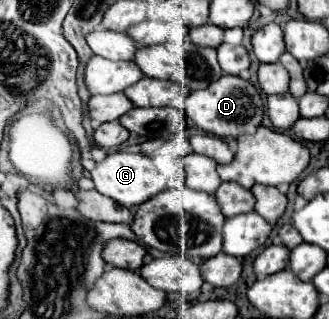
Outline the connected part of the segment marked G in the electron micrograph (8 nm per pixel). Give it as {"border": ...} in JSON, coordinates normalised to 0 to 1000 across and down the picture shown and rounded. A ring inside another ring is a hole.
{"border":[[[380,473],[331,480],[319,505],[289,517],[289,530],[277,536],[277,561],[301,605],[337,618],[350,636],[374,649],[410,649],[502,592],[502,567],[483,555],[459,498],[429,480],[380,480]]]}

